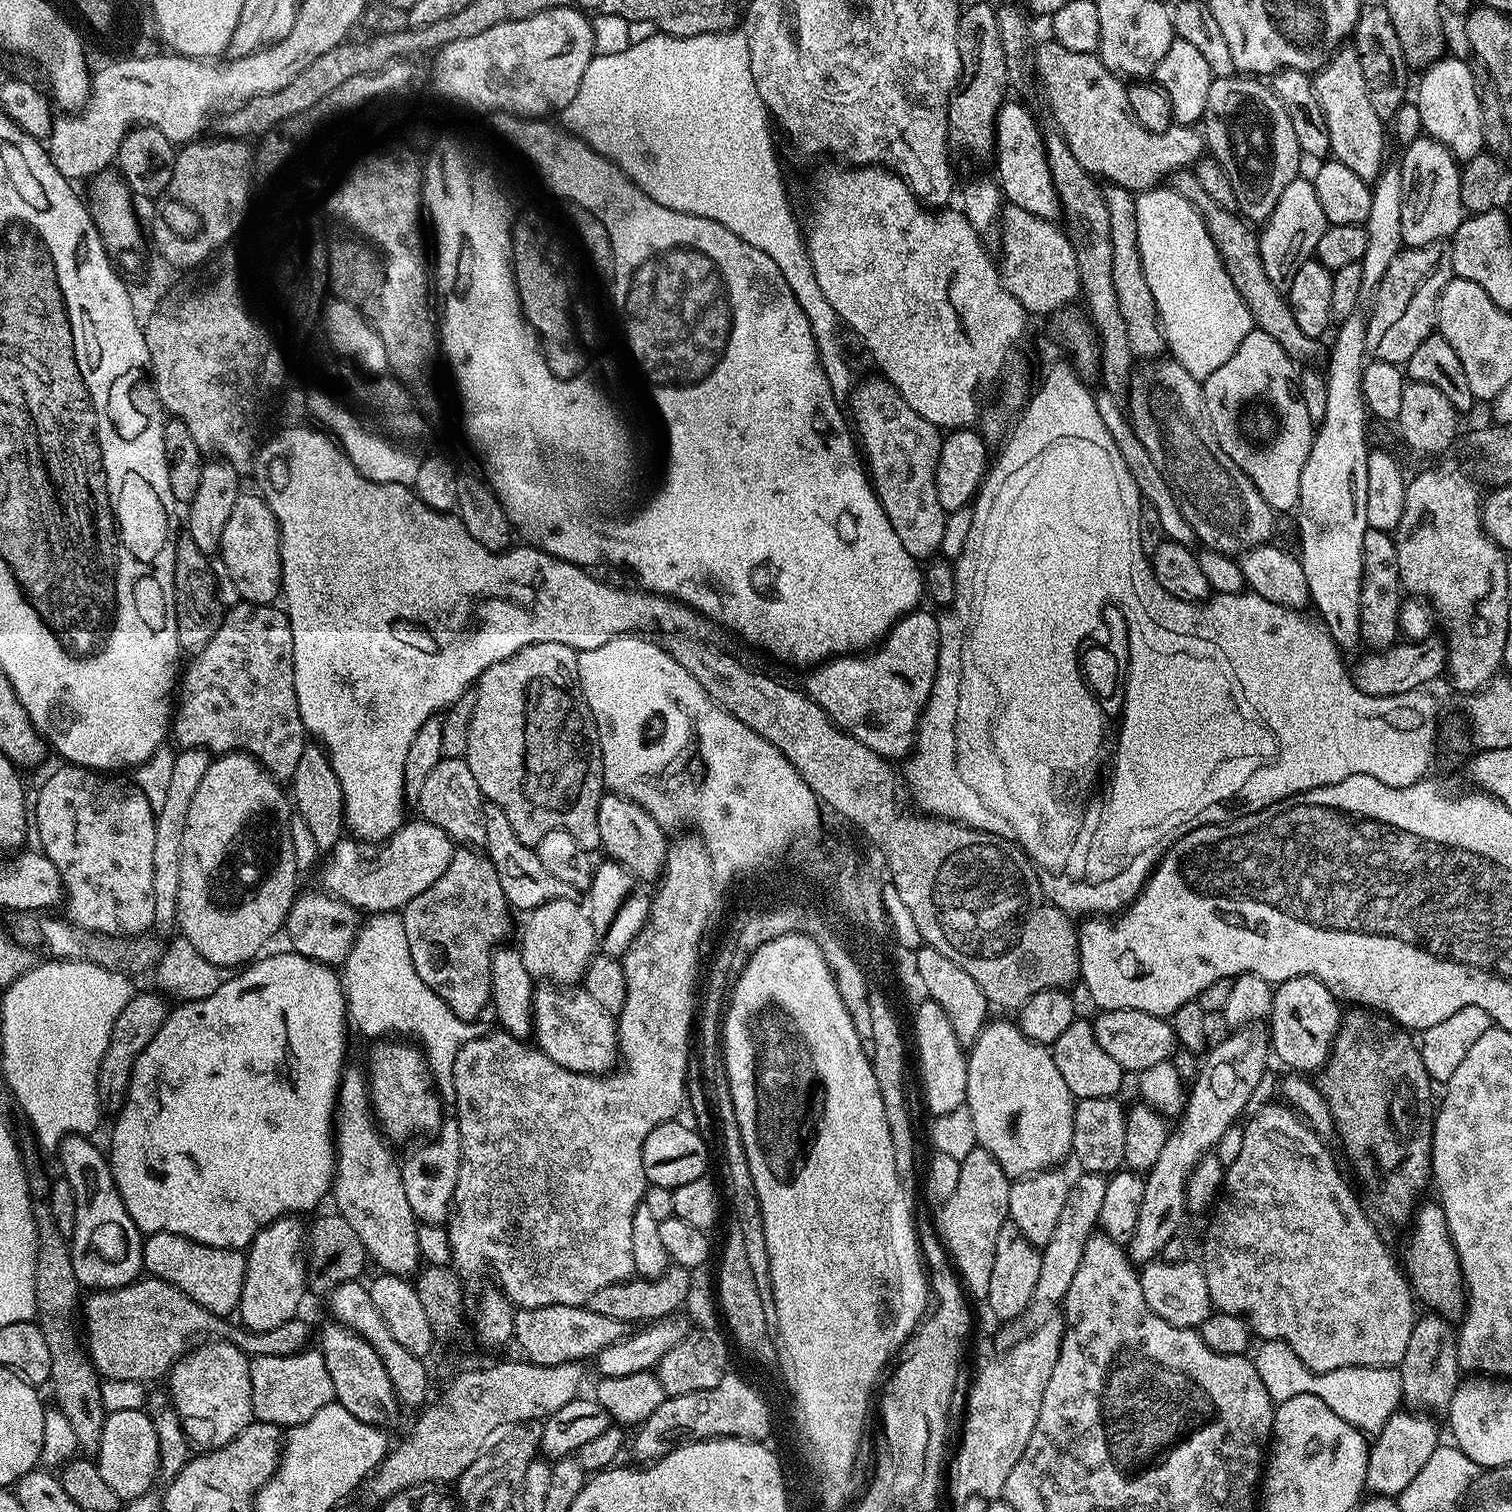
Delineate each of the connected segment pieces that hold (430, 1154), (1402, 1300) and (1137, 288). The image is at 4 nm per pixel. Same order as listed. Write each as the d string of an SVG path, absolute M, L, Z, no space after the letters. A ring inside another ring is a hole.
M445 1119L431 1139L417 1143L416 1146L408 1157L403 1157L400 1169L406 1199L410 1201L410 1210L414 1210L420 1224L444 1224L452 1208L454 1186L458 1182L460 1128L455 1119ZM428 1142L429 1144L424 1144Z
M1277 1102L1260 1108L1252 1117L1247 1117L1248 1124L1243 1125L1244 1137L1242 1150L1238 1158L1227 1165L1223 1173L1223 1185L1218 1199L1214 1204L1216 1213L1204 1232L1204 1260L1202 1267L1206 1286L1210 1290L1213 1309L1242 1316L1248 1322L1249 1328L1261 1341L1280 1340L1288 1344L1290 1350L1298 1356L1312 1372L1333 1372L1343 1368L1394 1368L1399 1366L1406 1354L1406 1342L1410 1342L1410 1330L1416 1323L1417 1313L1412 1313L1414 1297L1408 1286L1408 1277L1404 1275L1401 1265L1392 1261L1388 1248L1382 1237L1376 1233L1374 1225L1368 1221L1369 1213L1362 1207L1361 1201L1348 1189L1336 1166L1332 1152L1325 1141L1317 1136L1287 1104Z
M1108 184L1103 189L1103 194L1106 210L1110 214L1110 270L1114 278L1114 294L1118 294L1118 310L1122 310L1122 319L1126 322L1126 338L1130 338L1133 357L1156 358L1165 351L1166 345L1164 330L1160 326L1160 315L1156 312L1154 294L1150 294L1150 285L1146 283L1146 274L1142 270L1136 225L1136 196L1116 184Z

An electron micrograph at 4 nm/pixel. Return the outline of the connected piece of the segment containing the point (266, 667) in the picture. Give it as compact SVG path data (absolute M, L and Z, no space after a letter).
M239 602L229 607L224 614L222 626L218 626L218 634L206 642L202 651L195 653L188 664L188 673L181 675L178 680L178 699L174 704L174 715L172 717L171 735L176 736L181 749L203 748L209 754L223 754L233 750L247 752L249 756L261 764L261 766L272 775L272 779L281 782L291 781L294 770L298 770L298 758L302 758L306 747L306 733L304 723L298 714L298 698L294 694L294 634L290 630L287 611L283 607L270 604L250 604Z

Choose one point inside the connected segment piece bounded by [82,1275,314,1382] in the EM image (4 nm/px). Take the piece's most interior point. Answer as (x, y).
(139, 1331)

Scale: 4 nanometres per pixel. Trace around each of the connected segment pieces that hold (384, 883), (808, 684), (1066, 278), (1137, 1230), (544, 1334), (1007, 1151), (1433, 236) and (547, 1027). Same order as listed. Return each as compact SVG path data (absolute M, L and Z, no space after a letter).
M423 818L409 819L395 836L379 849L380 857L372 864L369 849L355 838L341 838L327 853L324 864L323 891L336 896L352 908L364 914L373 912L399 913L411 900L418 898L422 890L430 890L446 866L450 866L454 841L438 826Z
M917 610L903 616L875 650L835 657L813 667L809 671L812 673L805 678L804 684L802 683L803 691L807 692L818 706L822 706L832 723L885 758L904 758L913 751L920 727L920 715L928 705L931 688L934 686L940 648L939 622L935 615L931 616L924 611Z
M1008 204L1002 212L1002 228L1004 224L1004 242L1002 250L1004 260L999 261L998 274L1002 288L1014 298L1018 299L1025 311L1035 315L1055 313L1064 307L1068 302L1081 295L1080 275L1077 270L1077 256L1074 254L1073 244L1068 241L1068 233L1059 223L1043 220L1018 206Z
M1260 1026L1238 1028L1227 1033L1225 1040L1211 1045L1191 1081L1192 1093L1186 1096L1182 1113L1169 1131L1160 1157L1145 1175L1141 1205L1135 1222L1134 1234L1126 1245L1128 1258L1133 1265L1143 1266L1159 1257L1168 1240L1174 1238L1186 1215L1186 1183L1200 1159L1215 1149L1229 1126L1245 1115L1244 1107L1252 1100L1264 1067L1270 1060L1270 1036Z
M542 1306L521 1308L514 1315L514 1344L520 1347L519 1355L529 1364L558 1366L569 1362L591 1361L606 1346L628 1335L630 1325L618 1318L594 1314L586 1306Z
M996 1020L985 1024L984 1029L978 1034L978 1038L970 1046L970 1053L967 1055L968 1062L968 1098L966 1107L970 1110L970 1118L974 1118L974 1134L976 1143L985 1148L993 1158L1002 1166L1002 1170L1009 1178L1023 1178L1032 1175L1033 1172L1043 1172L1055 1169L1060 1166L1064 1159L1069 1159L1072 1150L1072 1135L1074 1134L1074 1114L1077 1101L1072 1095L1070 1086L1066 1086L1062 1074L1058 1074L1058 1066L1054 1066L1054 1058L1051 1051L1045 1045L1035 1044L1030 1038L1022 1034L1022 1030L1012 1021Z
M1422 134L1417 140L1410 142L1403 152L1404 157L1399 157L1398 163L1402 174L1402 238L1404 243L1409 248L1426 248L1447 241L1456 233L1460 223L1466 219L1460 189L1461 165L1445 144L1427 134Z
M544 982L532 993L532 1026L540 1051L558 1068L581 1074L607 1074L617 1067L617 1017L602 1010L580 986Z

